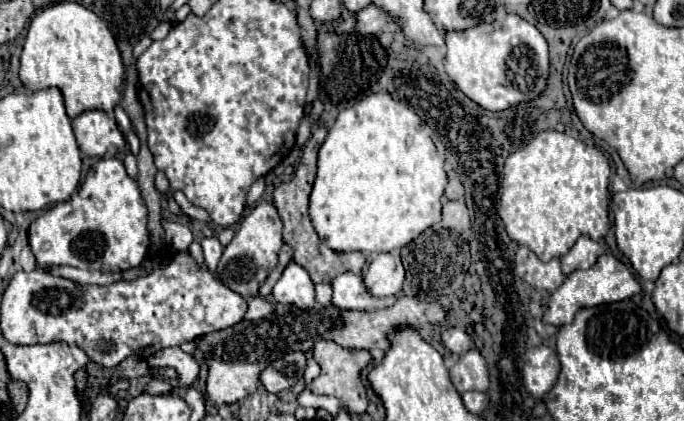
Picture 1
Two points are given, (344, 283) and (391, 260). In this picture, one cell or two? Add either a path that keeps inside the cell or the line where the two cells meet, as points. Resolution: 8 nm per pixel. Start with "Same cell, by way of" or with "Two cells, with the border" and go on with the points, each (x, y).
Two cells, with the border (362, 275), (363, 284), (367, 287), (367, 290), (369, 291), (369, 294), (371, 294), (371, 296), (375, 296), (375, 298), (398, 296)

